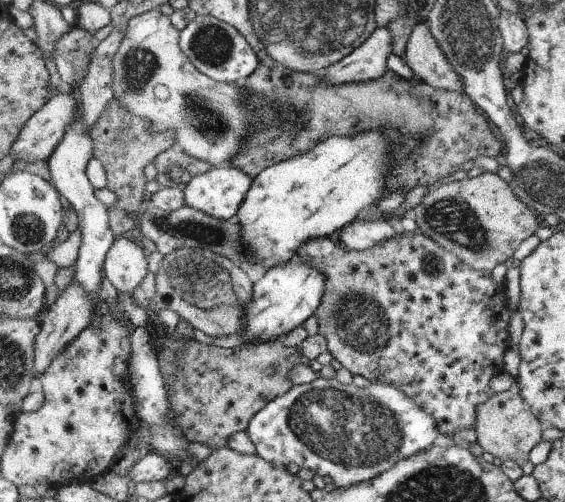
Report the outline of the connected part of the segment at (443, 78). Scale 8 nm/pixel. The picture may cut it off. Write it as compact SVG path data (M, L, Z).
M422 21L411 32L403 59L422 84L433 89L464 92L461 76L453 70L428 26Z

